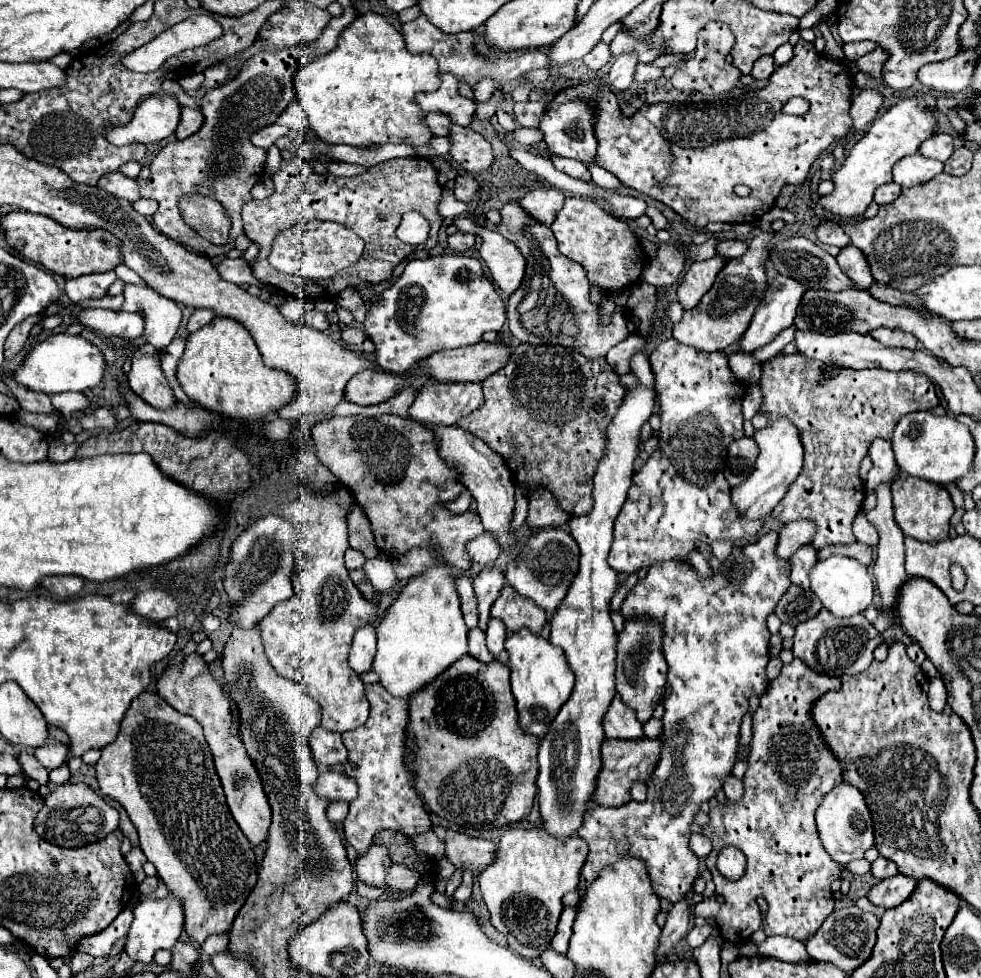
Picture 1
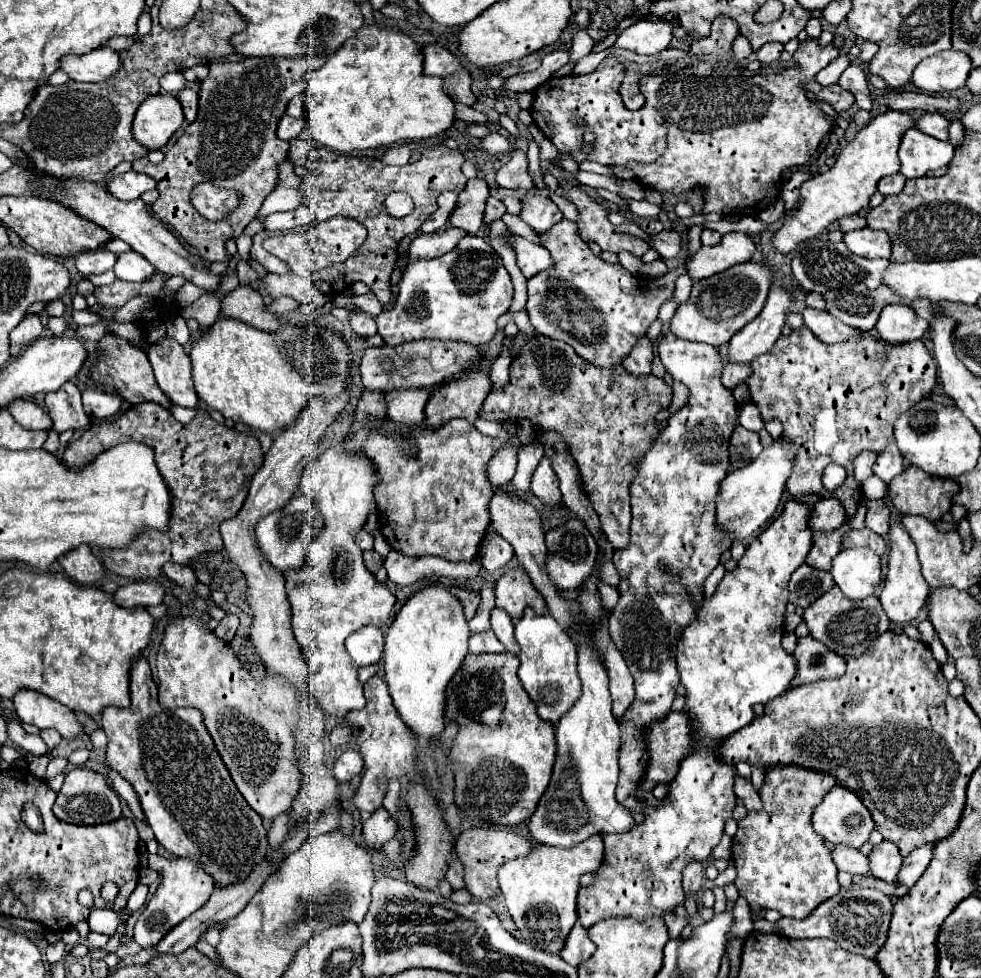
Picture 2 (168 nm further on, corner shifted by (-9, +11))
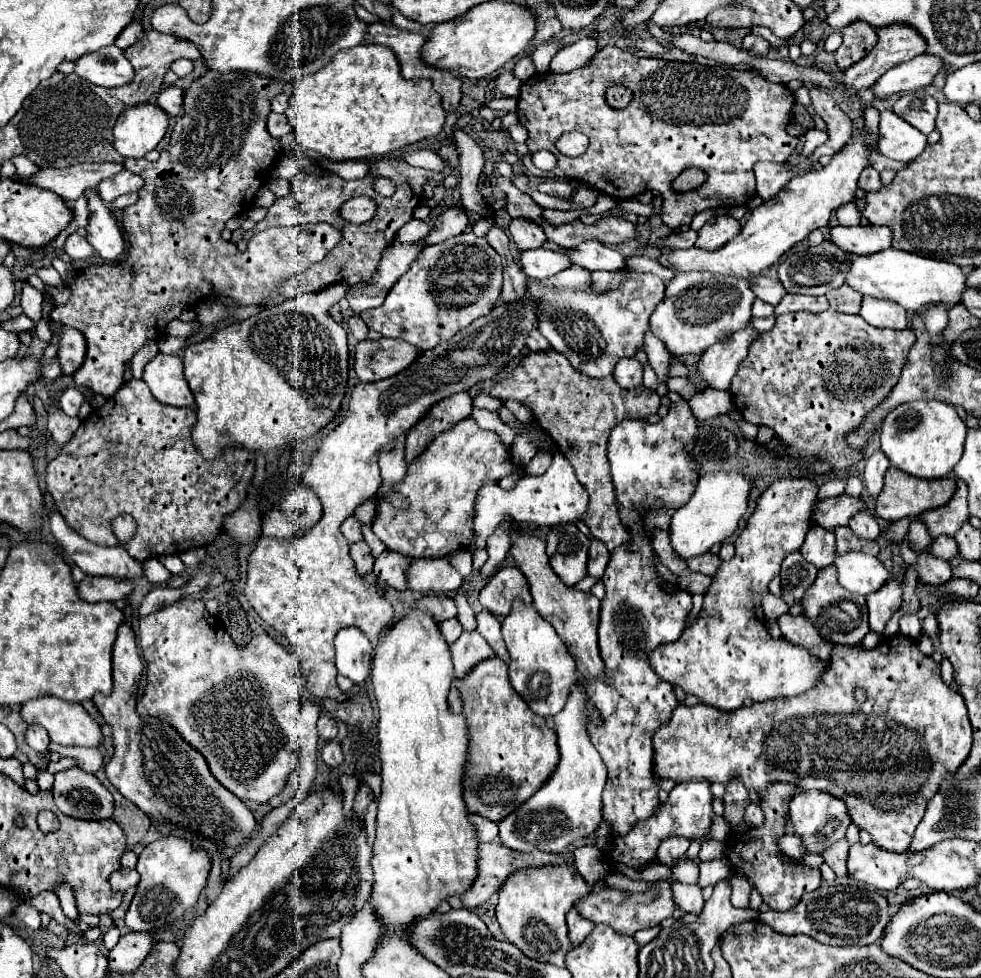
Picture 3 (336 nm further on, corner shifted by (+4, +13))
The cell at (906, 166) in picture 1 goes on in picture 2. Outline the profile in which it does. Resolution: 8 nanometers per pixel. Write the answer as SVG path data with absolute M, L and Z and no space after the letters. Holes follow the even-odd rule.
M911 128L905 132L905 140L901 140L899 148L901 174L907 178L919 178L931 170L949 166L953 152L955 148L949 142L941 142Z

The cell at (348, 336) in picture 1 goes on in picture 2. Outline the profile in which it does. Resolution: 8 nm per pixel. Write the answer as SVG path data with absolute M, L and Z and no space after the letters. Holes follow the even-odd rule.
M355 312L349 322L351 322L351 328L355 330L357 336L369 338L369 336L377 334L377 326L375 326L373 316L369 316L369 314L365 314L365 312Z

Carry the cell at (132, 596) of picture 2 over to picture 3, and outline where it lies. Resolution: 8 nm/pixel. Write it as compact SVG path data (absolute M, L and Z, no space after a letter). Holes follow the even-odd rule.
M84 576L78 584L78 594L86 602L114 602L124 600L132 592L130 580L116 580L110 576Z

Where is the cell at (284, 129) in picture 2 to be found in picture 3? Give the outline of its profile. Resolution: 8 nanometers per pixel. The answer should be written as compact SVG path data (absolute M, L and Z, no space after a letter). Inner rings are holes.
M270 112L268 114L268 132L276 138L282 138L290 132L290 126L288 126L288 120L286 120L286 114L274 114Z

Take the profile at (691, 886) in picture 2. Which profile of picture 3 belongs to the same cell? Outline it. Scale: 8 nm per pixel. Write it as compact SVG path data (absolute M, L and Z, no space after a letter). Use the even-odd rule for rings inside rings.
M668 836L666 840L660 842L658 850L656 850L656 856L658 856L658 862L666 864L666 866L674 866L676 862L684 860L684 852L688 850L690 846L690 840L688 838L682 838L682 836Z

